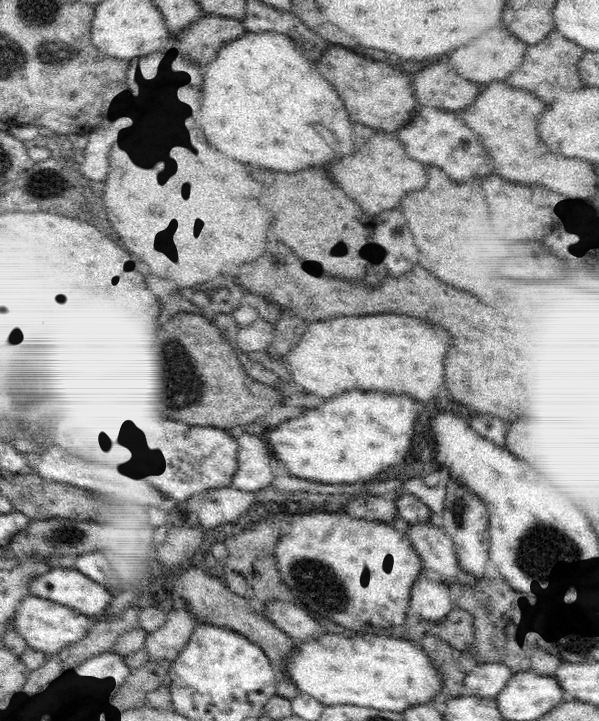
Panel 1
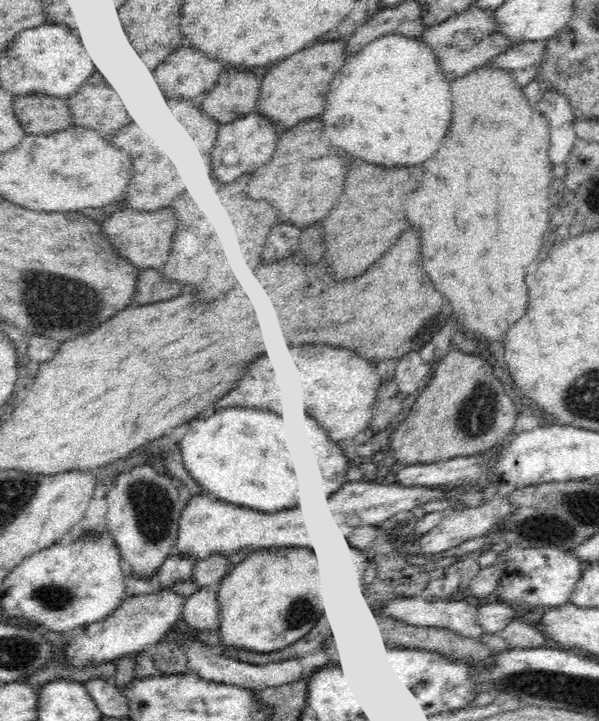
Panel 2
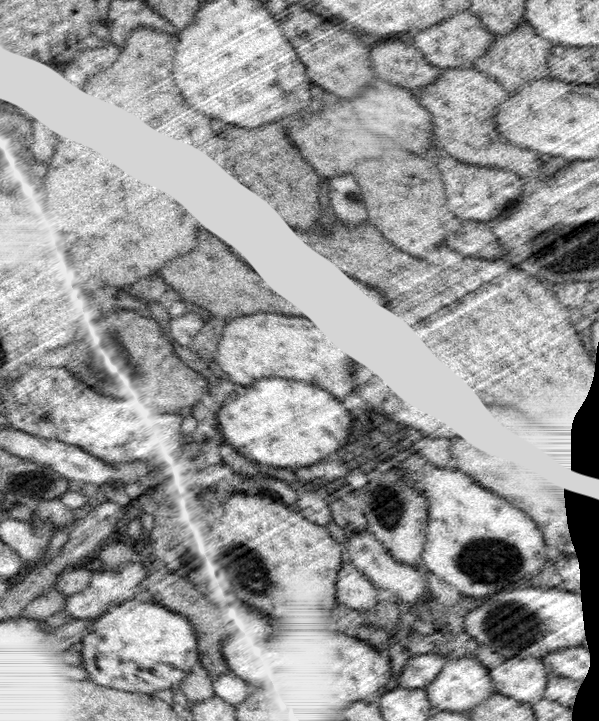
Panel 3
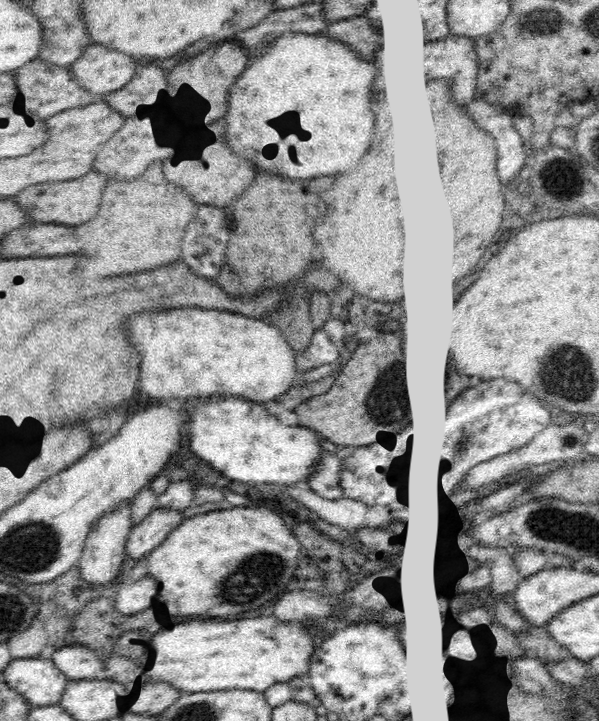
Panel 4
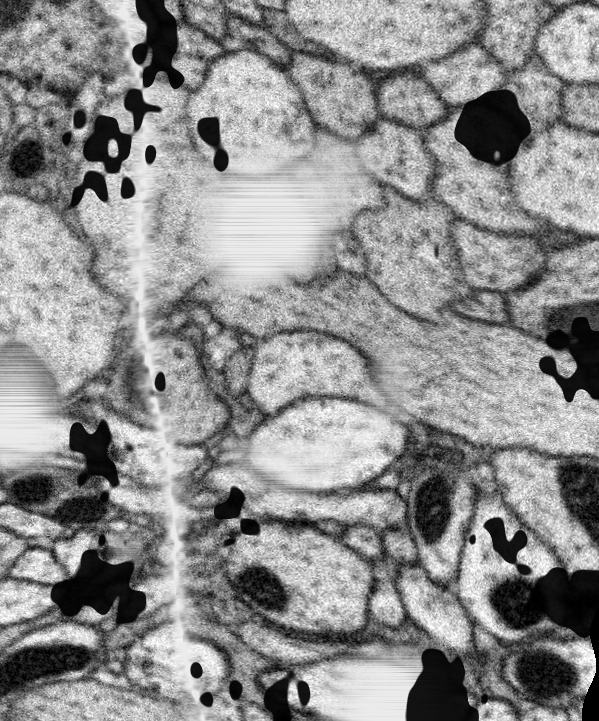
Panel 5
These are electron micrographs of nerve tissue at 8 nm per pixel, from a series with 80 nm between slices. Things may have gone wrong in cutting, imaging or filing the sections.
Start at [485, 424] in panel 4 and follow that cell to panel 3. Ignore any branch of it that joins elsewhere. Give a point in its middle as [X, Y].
[50, 403]

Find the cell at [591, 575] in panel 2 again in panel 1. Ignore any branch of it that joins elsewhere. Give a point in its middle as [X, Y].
[69, 588]

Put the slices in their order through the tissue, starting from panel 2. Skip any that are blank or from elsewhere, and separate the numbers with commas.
2, 5, 3, 1, 4

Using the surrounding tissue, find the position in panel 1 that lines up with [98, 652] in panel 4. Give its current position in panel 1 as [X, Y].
[461, 668]

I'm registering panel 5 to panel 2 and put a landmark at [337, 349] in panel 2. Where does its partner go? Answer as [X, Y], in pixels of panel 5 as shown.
[294, 335]

